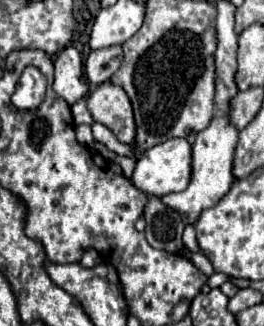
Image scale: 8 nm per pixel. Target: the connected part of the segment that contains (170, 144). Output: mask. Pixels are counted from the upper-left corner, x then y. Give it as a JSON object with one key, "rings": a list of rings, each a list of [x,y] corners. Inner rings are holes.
{"rings":[[[170,139],[166,143],[154,145],[152,149],[146,149],[138,157],[136,169],[132,173],[132,185],[136,189],[140,189],[142,193],[154,195],[154,197],[184,191],[188,187],[188,181],[190,181],[190,171],[192,171],[190,161],[192,161],[192,147],[186,139]]]}

